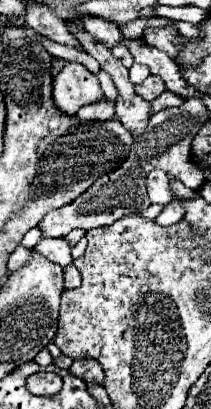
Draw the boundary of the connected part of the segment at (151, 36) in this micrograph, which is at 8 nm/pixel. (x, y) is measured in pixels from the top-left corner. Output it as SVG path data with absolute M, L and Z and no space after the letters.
M166 26L166 28L148 28L142 34L142 40L150 46L156 46L158 50L164 50L168 56L176 58L180 46L176 44L176 26Z

